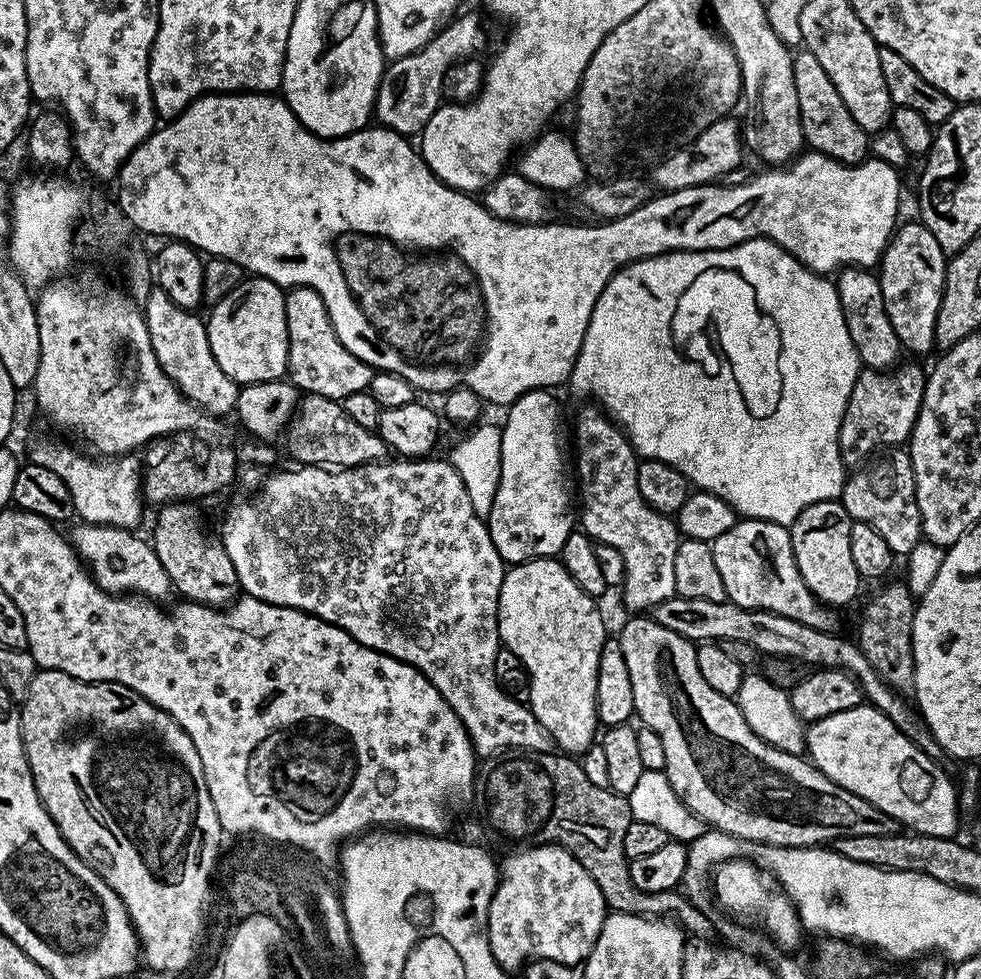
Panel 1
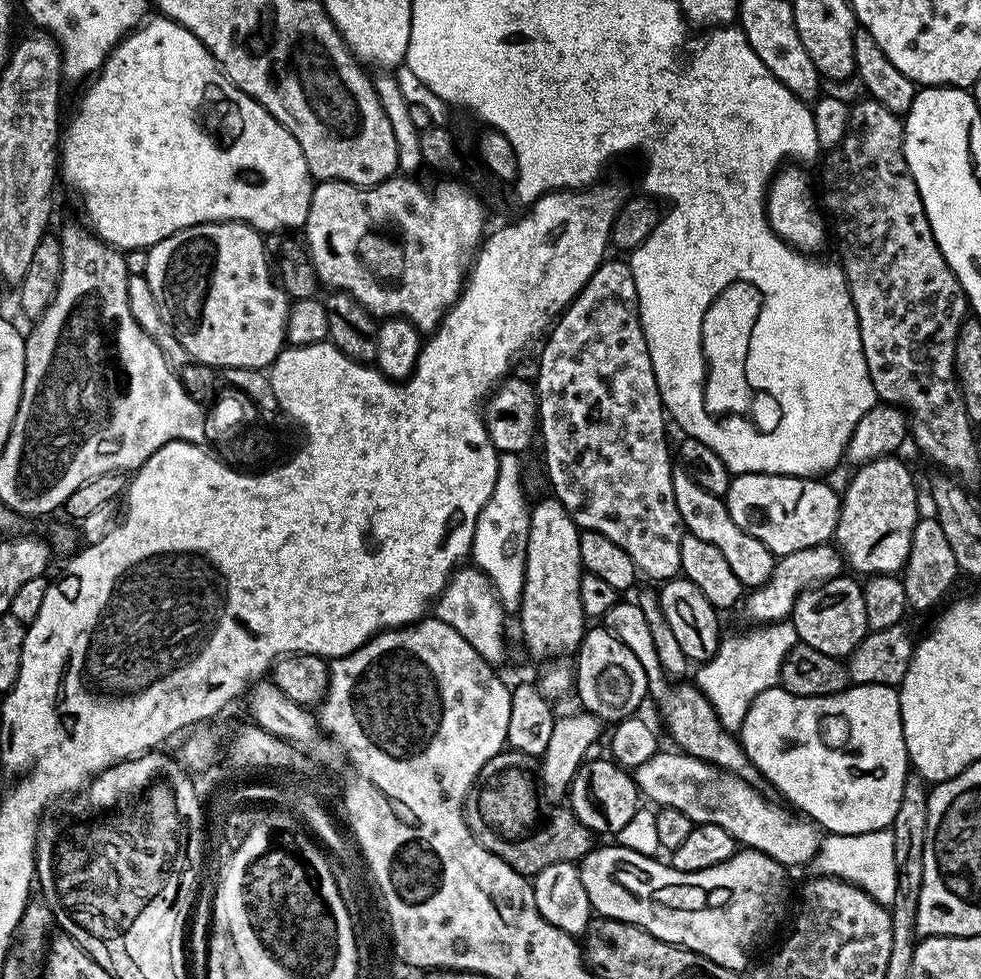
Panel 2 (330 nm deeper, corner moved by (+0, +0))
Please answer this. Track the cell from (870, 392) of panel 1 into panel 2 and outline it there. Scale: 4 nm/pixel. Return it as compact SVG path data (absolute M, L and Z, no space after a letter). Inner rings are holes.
M883 456L855 469L848 489L842 492L840 520L836 523L835 547L847 567L861 577L899 573L910 554L910 538L922 512L916 505L916 480L896 456Z

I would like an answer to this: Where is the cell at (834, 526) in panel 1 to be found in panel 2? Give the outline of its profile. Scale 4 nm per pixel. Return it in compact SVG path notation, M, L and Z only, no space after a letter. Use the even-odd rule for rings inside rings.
M841 574L824 581L823 584L813 584L800 593L799 598L794 602L790 617L797 641L806 646L814 646L814 650L822 650L822 654L841 658L852 655L852 651L863 642L869 630L861 581L851 578L856 579L851 575Z

